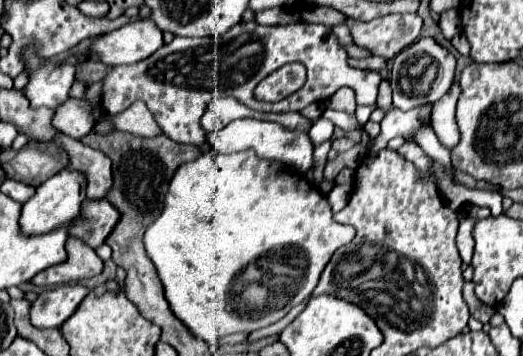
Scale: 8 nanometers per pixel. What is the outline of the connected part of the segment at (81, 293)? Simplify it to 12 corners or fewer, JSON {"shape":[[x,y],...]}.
{"shape":[[75,283],[43,291],[35,327],[61,327],[93,289]]}

